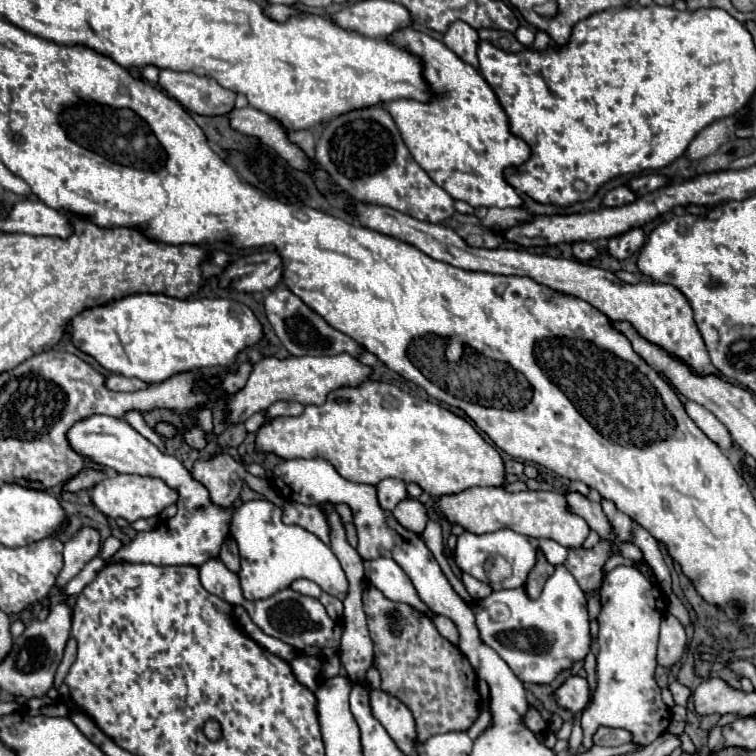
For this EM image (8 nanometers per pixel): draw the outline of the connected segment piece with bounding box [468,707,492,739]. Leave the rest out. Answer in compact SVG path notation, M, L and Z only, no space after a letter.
M484 707L484 709L482 709L482 713L480 713L480 717L476 719L476 723L468 729L470 739L476 739L476 737L478 737L478 735L488 727L488 725L490 725L490 719L492 719L492 717L490 717L490 709L488 709L488 707Z

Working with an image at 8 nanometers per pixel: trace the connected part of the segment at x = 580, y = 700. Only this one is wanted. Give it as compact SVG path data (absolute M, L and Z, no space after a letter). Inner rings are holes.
M580 675L568 677L556 691L554 691L554 701L558 707L578 713L586 707L588 703L588 681Z

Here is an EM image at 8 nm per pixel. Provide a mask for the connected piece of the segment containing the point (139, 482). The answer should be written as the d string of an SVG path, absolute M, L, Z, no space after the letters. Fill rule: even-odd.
M112 473L108 475L104 481L96 483L92 493L90 493L92 503L96 505L96 509L108 517L124 517L126 521L134 523L140 517L148 519L158 515L162 509L166 509L168 505L178 501L178 491L170 489L162 479L156 477L142 477L142 475L120 475L120 473Z

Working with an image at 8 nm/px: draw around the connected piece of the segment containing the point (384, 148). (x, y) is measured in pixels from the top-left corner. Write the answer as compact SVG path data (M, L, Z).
M382 107L358 109L332 119L316 141L316 161L356 201L386 205L428 223L440 223L454 213L454 199L412 159L392 115Z

